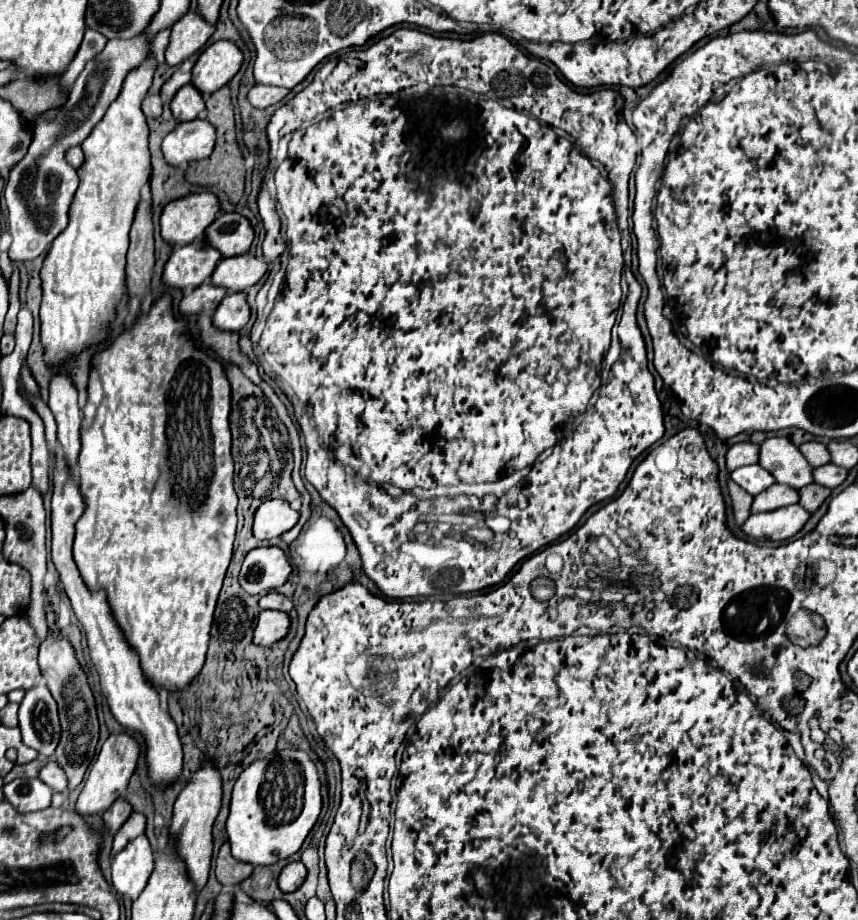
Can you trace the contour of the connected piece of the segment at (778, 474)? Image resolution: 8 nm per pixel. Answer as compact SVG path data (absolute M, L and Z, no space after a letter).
M768 438L760 444L758 464L772 472L776 482L794 490L812 482L812 466L788 438Z

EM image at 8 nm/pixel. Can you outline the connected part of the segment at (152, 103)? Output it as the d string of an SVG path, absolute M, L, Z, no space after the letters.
M158 94L156 96L146 96L144 102L142 102L142 112L146 116L150 116L150 118L160 116L162 114L162 100L160 100L160 96Z

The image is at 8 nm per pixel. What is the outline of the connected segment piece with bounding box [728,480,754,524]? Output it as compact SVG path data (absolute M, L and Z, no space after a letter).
M728 480L728 494L732 498L732 514L734 514L734 522L742 524L748 516L750 516L750 504L754 500L754 496L746 494L738 484L734 484L732 480Z

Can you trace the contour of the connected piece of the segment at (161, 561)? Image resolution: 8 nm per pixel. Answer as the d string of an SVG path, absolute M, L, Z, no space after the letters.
M162 296L156 300L150 308L150 314L146 318L138 318L132 330L126 330L120 334L112 346L104 352L100 352L92 360L94 368L90 372L88 382L88 402L84 408L84 424L82 424L82 450L78 458L78 472L80 472L80 492L84 498L84 514L80 516L76 524L76 540L74 540L74 560L82 574L82 580L86 586L92 588L92 592L104 590L108 596L110 612L120 624L120 630L126 638L126 642L132 646L132 650L140 658L140 668L144 676L150 680L152 686L166 688L168 692L174 692L174 688L184 688L186 684L192 684L192 680L198 676L198 672L204 666L208 642L210 642L210 628L214 622L214 610L218 602L218 594L222 588L222 580L226 574L226 568L232 558L232 542L236 532L236 492L234 492L234 462L230 456L230 428L228 428L228 416L230 416L230 384L226 380L224 368L214 358L200 352L190 336L186 334L186 322L180 318L174 318L170 308L170 296Z

